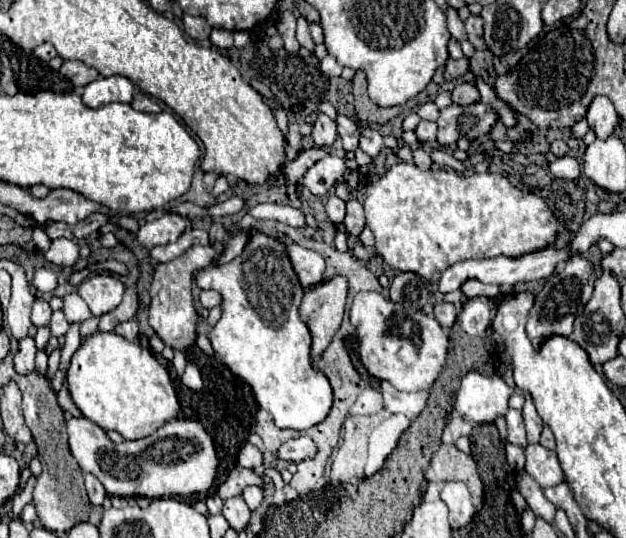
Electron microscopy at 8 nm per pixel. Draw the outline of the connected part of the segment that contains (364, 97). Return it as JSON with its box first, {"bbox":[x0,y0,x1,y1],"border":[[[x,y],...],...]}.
{"bbox":[352,70,416,124],"border":[[[362,70],[356,72],[356,76],[352,78],[352,92],[354,92],[354,100],[356,100],[356,118],[362,124],[386,124],[388,120],[392,120],[398,114],[404,114],[406,110],[410,110],[414,106],[416,100],[410,100],[402,106],[392,106],[392,108],[380,108],[376,106],[366,92],[366,74]]]}

